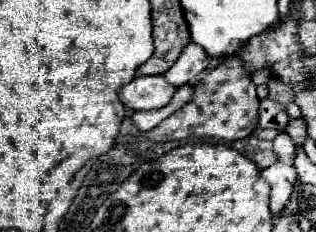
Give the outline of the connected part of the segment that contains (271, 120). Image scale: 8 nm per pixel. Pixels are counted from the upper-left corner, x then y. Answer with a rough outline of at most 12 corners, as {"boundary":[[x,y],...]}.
{"boundary":[[263,99],[259,107],[259,129],[283,131],[289,123],[281,103]]}

